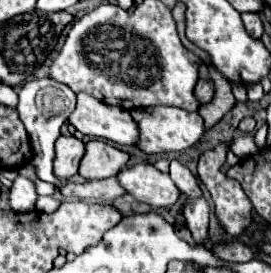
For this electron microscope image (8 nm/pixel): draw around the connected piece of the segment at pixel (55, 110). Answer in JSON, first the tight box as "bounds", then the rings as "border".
{"bounds":[18,79,76,185],"border":[[[32,79],[26,81],[20,89],[18,89],[18,113],[20,119],[28,131],[30,137],[30,147],[34,151],[34,157],[30,159],[30,163],[36,169],[36,177],[48,183],[58,185],[60,181],[54,177],[52,173],[52,159],[54,159],[54,143],[60,137],[60,127],[68,121],[68,115],[74,111],[76,107],[76,95],[74,91],[70,91],[66,85],[54,81],[54,79]]]}

